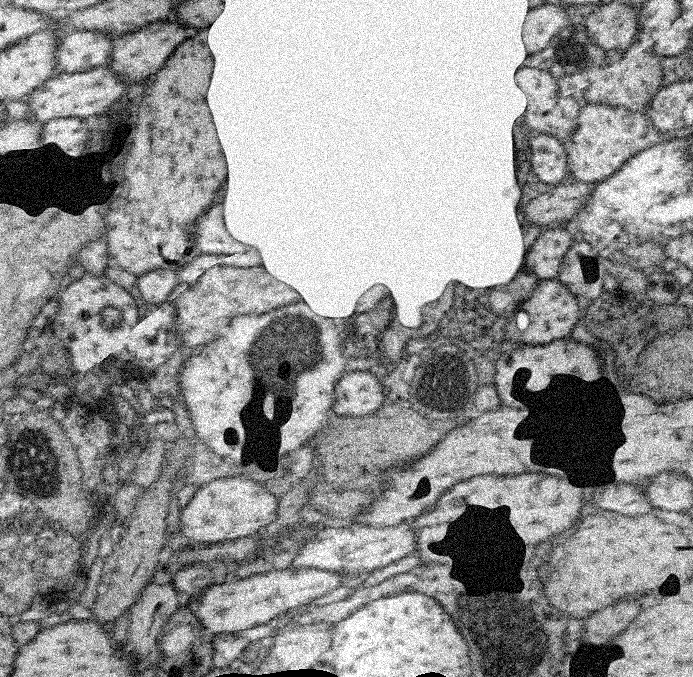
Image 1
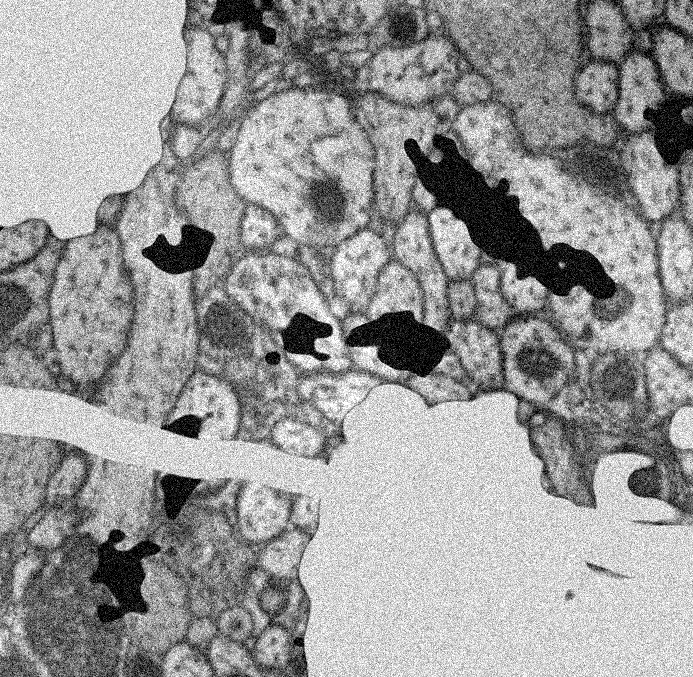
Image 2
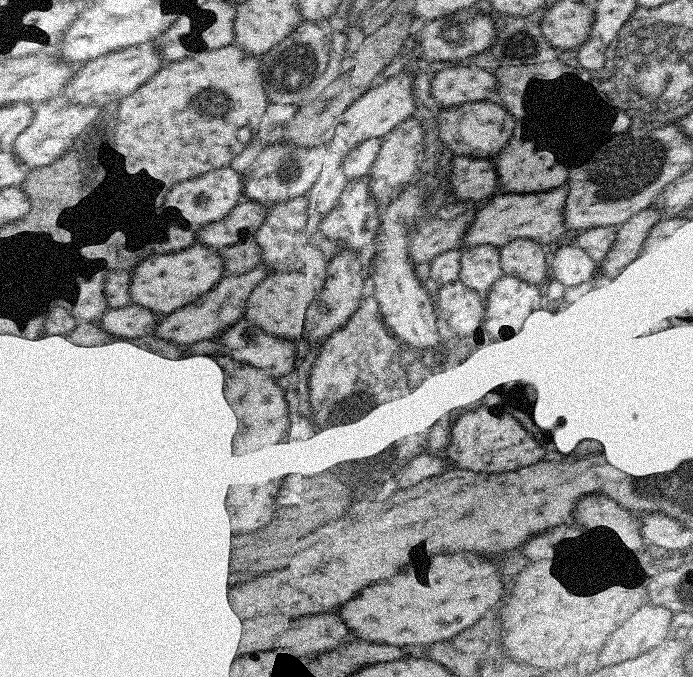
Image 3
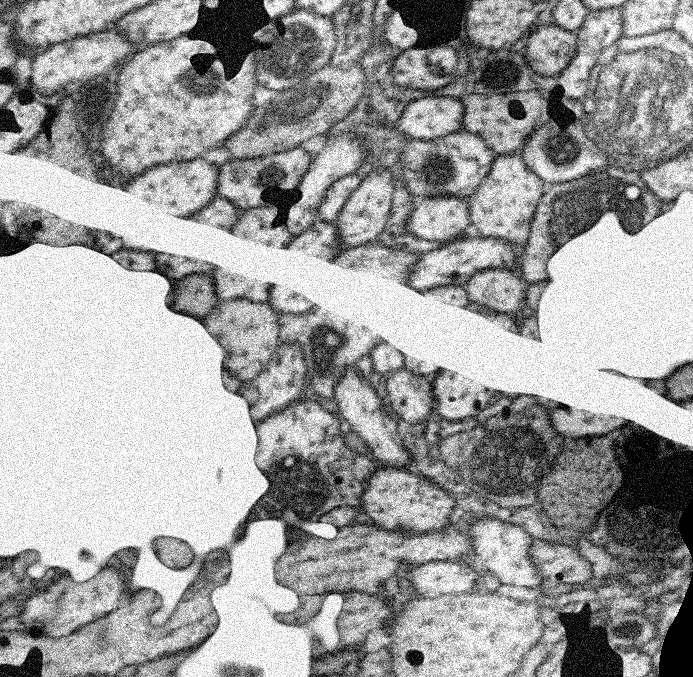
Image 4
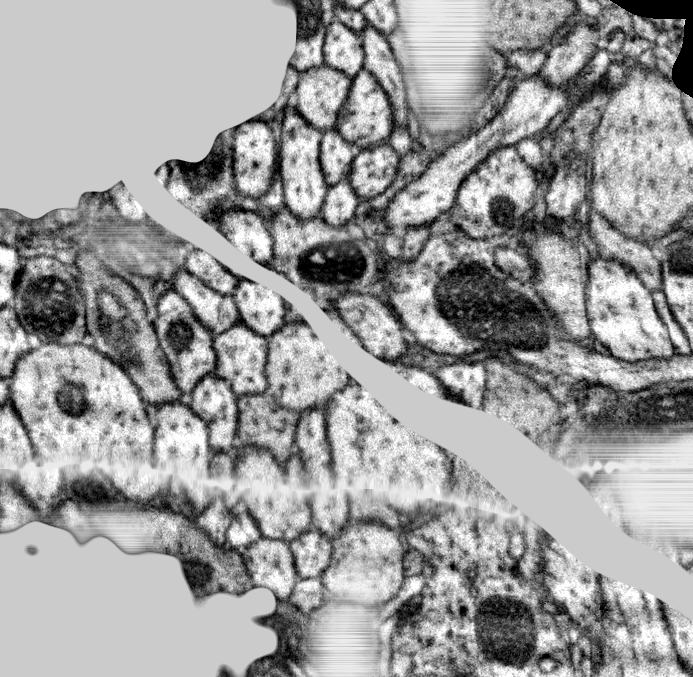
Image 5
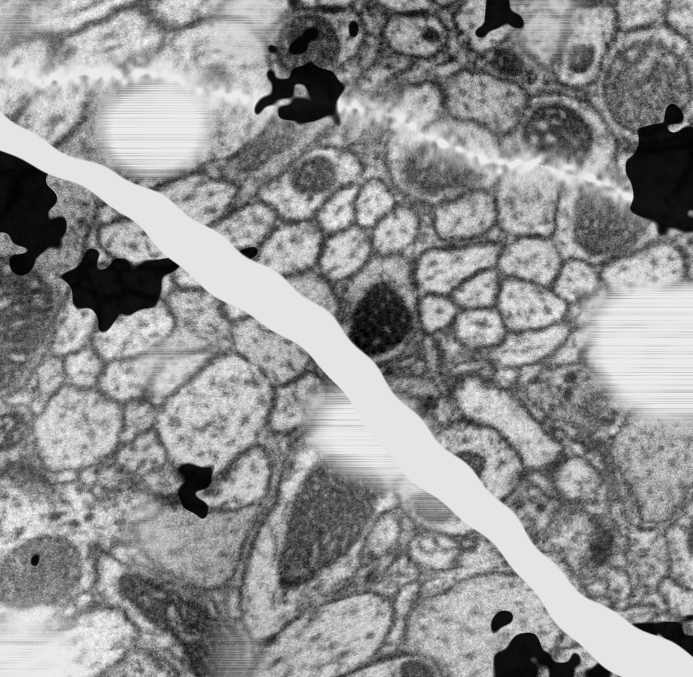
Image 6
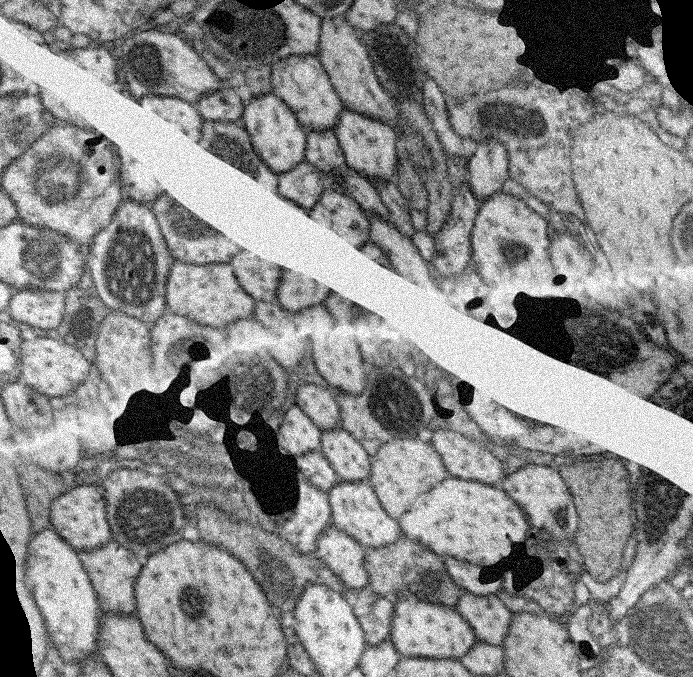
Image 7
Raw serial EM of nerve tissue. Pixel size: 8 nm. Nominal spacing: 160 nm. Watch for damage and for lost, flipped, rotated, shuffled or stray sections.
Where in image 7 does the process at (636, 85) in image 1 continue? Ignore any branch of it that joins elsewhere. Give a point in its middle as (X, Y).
(123, 358)

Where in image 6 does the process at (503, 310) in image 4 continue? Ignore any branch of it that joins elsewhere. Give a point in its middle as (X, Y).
(537, 261)

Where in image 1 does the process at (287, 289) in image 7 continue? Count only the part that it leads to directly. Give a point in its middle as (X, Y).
(549, 315)

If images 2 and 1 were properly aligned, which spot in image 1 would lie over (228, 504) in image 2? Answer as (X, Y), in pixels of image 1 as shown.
(557, 339)

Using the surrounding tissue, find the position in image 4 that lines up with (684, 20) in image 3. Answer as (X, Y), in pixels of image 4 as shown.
(676, 49)

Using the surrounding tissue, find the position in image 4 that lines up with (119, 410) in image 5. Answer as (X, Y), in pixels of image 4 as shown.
(186, 129)

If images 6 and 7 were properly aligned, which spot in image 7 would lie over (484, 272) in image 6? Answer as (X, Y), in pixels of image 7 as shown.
(290, 308)

